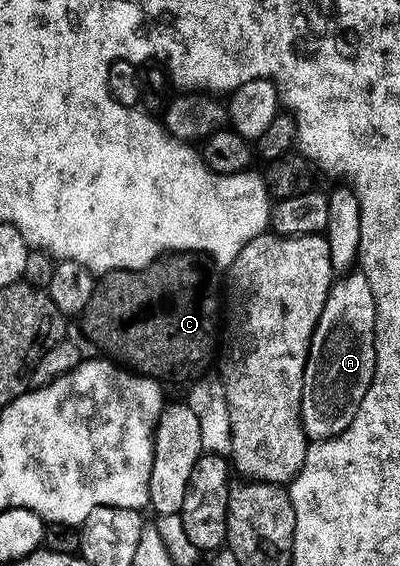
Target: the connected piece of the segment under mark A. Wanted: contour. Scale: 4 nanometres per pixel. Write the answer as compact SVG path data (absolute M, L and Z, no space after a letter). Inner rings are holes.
M353 271L338 280L329 293L320 319L319 344L311 365L311 399L313 395L313 429L321 433L330 429L330 434L340 435L348 431L361 411L366 395L377 379L377 293L364 272Z

